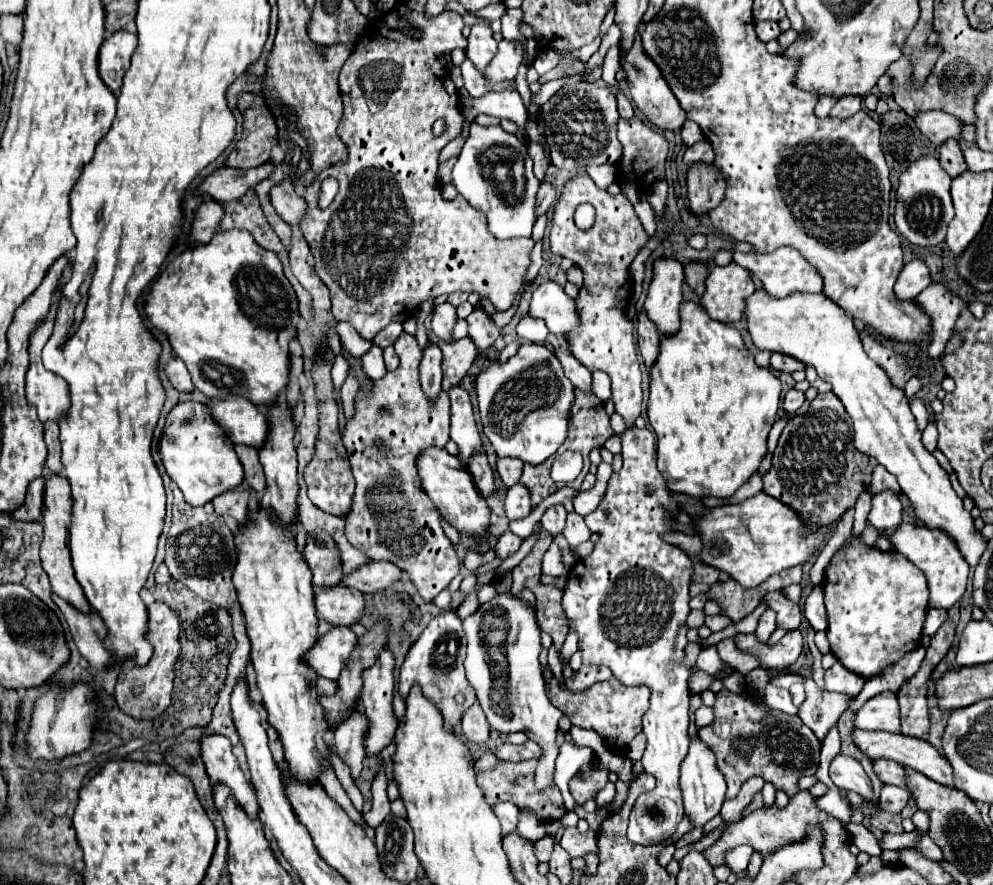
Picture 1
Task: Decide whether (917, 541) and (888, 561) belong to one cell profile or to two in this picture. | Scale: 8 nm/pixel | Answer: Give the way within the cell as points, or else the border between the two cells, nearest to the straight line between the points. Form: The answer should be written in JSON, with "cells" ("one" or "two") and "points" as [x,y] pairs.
{"cells":"two","points":[[893,550],[905,556],[924,573],[929,588],[929,607]]}

